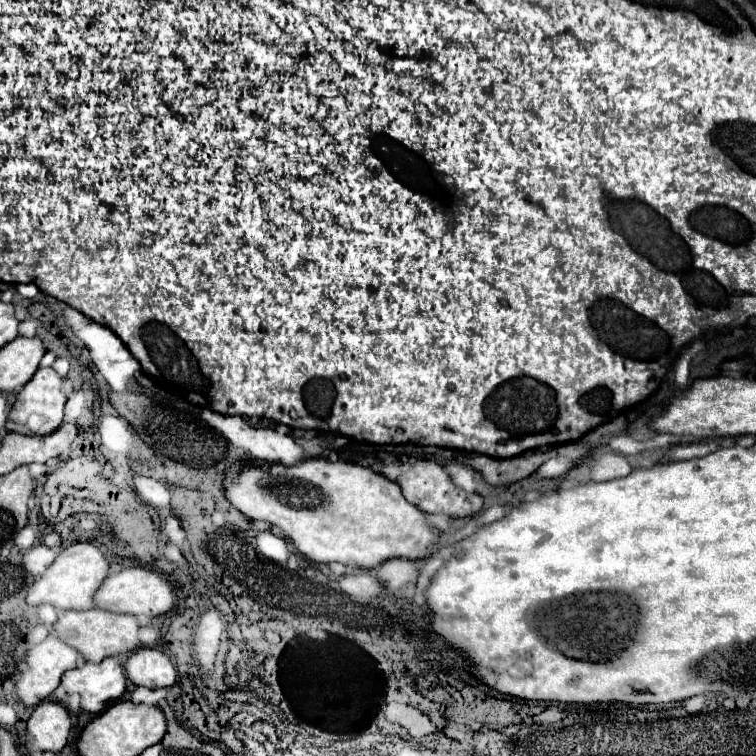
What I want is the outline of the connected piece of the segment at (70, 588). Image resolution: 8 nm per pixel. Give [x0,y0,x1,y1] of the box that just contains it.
[27,543,109,609]

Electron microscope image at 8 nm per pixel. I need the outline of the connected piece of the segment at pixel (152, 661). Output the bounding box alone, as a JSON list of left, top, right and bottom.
[125,649,177,689]

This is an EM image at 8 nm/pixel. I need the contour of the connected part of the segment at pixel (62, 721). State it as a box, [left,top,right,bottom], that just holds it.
[27,701,71,753]

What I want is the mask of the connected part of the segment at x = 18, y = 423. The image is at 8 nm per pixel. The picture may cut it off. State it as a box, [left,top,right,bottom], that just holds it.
[7,369,67,435]

